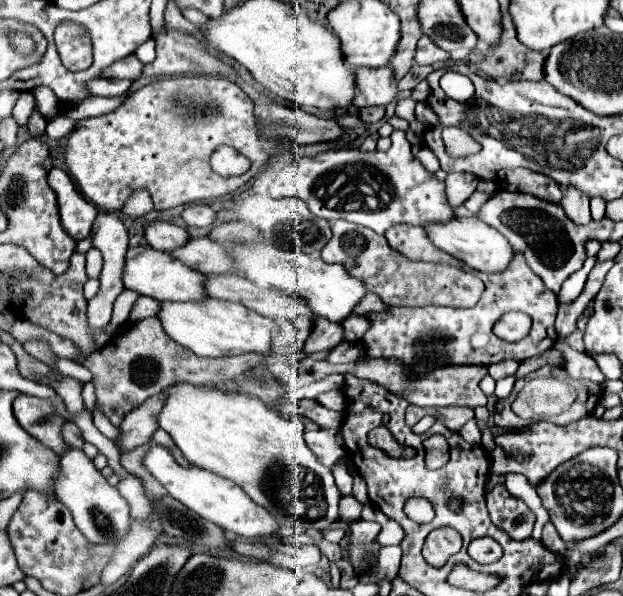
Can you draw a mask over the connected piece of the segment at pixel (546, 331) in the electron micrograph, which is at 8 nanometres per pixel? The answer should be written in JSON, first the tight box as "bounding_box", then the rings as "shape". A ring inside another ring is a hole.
{"bounding_box":[362,254,558,372],"shape":[[[516,254],[514,264],[500,274],[486,274],[486,290],[474,308],[422,306],[422,308],[390,308],[386,312],[370,312],[370,330],[362,338],[366,344],[366,358],[370,356],[398,356],[406,360],[416,372],[428,372],[434,364],[496,364],[502,360],[524,362],[550,350],[558,338],[554,320],[558,312],[556,294],[550,292],[534,272],[530,272],[522,254]],[[520,310],[532,316],[534,326],[520,342],[506,342],[492,332],[492,326],[502,314]]]}

